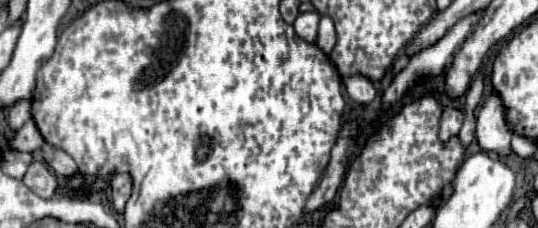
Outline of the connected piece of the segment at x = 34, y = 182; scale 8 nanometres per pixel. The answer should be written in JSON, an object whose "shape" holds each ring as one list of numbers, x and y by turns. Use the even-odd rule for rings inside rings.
{"shape":[[33,161,33,163,29,165,29,169,27,169,25,177,23,177,23,183,25,183,33,193,37,193,37,195,43,197,43,199,49,199,51,193,55,191,55,187,57,187,55,175,49,171,47,163,43,163,43,161]]}

